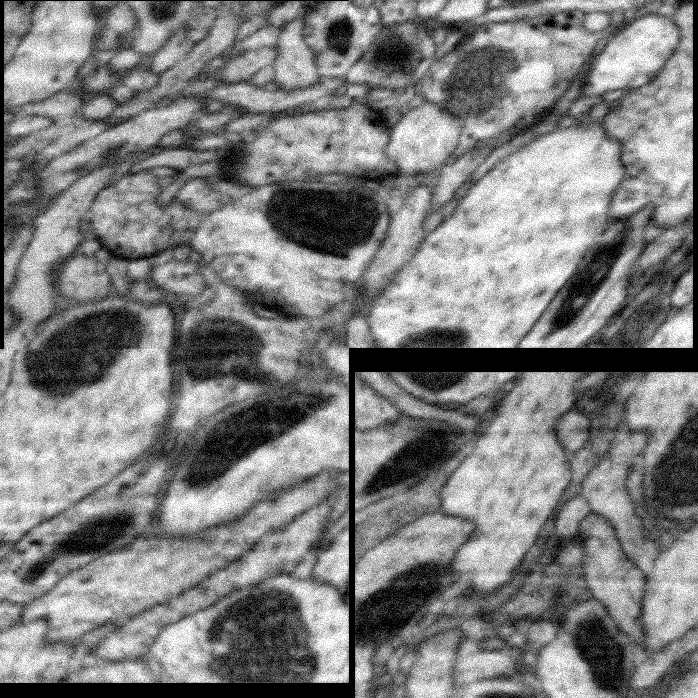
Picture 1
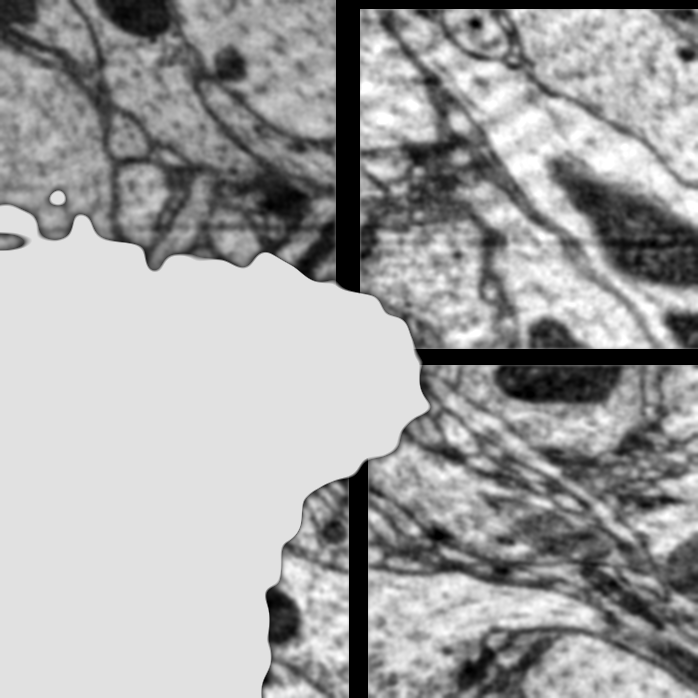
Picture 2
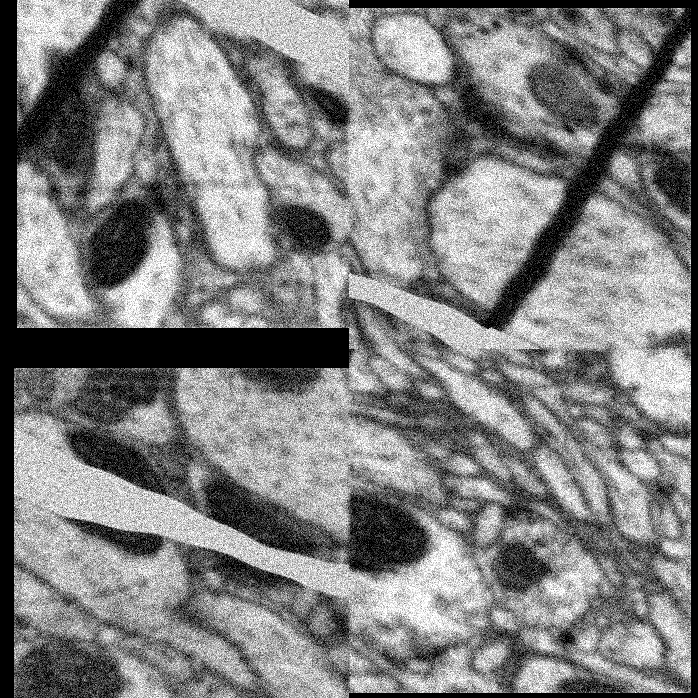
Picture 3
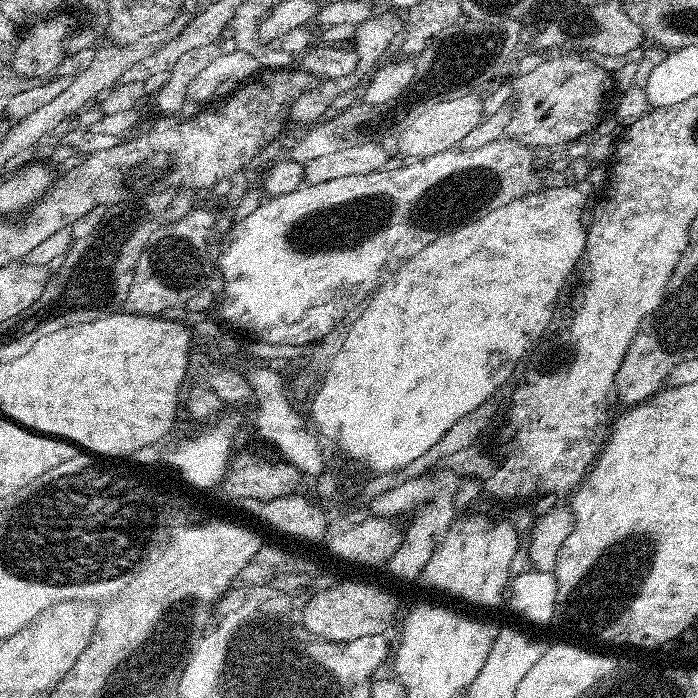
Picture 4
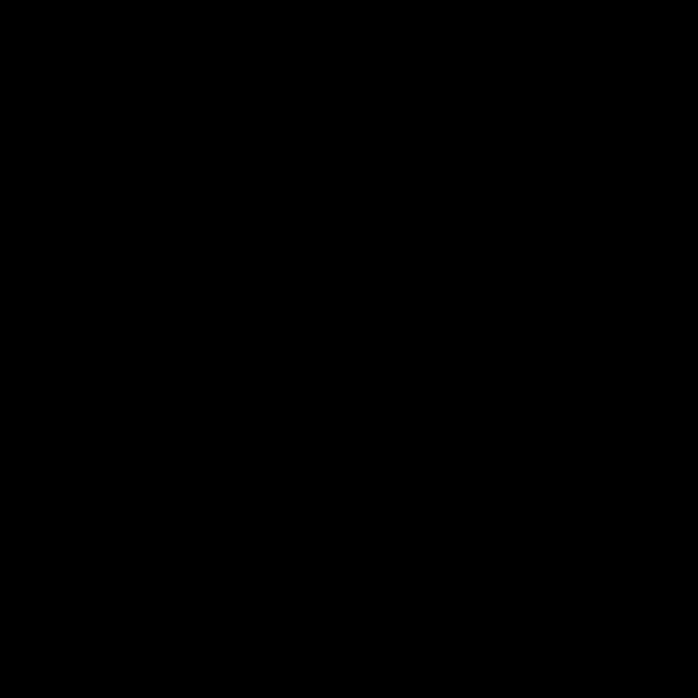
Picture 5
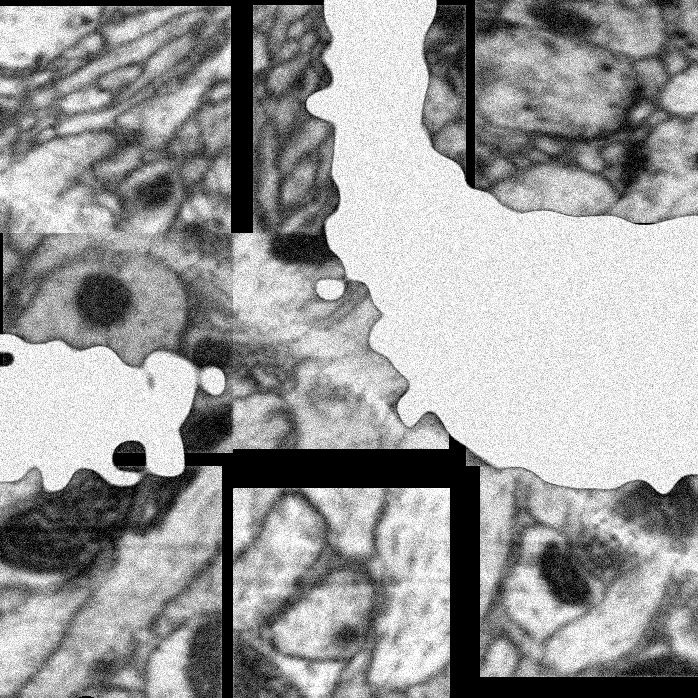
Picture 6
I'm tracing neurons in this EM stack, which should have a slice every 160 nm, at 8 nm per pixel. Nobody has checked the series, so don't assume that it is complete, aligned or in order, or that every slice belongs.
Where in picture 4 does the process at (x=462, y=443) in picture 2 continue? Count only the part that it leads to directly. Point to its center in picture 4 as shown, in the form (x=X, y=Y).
(x=238, y=66)

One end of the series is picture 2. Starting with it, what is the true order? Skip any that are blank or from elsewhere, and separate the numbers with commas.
2, 4, 6, 3, 1

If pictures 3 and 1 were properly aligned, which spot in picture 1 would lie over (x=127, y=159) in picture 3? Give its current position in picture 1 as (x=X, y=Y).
(x=583, y=559)

